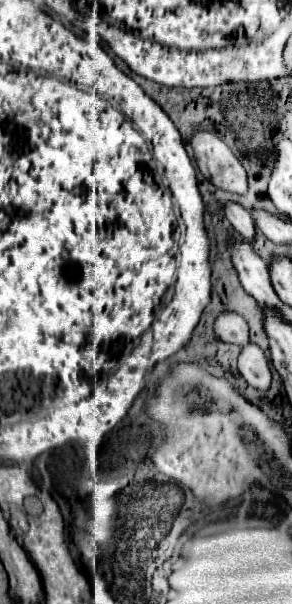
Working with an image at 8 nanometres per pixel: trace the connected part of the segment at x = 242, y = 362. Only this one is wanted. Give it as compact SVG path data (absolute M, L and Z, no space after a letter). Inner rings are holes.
M247 344L239 354L239 372L255 388L267 390L271 386L269 362L257 344Z

